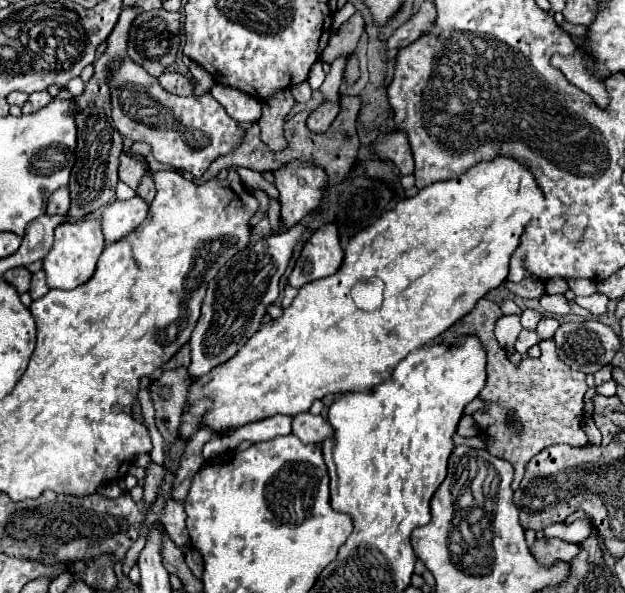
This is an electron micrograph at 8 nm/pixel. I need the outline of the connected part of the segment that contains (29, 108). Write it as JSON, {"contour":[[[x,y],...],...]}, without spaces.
{"contour":[[[34,92],[28,96],[28,102],[22,106],[22,112],[24,114],[30,114],[30,112],[36,112],[40,108],[44,108],[48,102],[50,102],[50,94],[48,92]]]}

